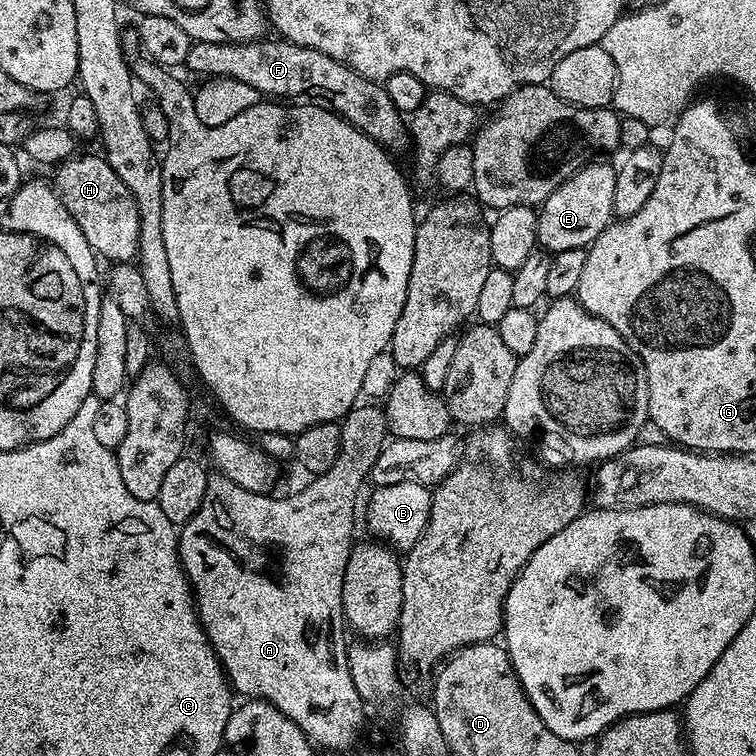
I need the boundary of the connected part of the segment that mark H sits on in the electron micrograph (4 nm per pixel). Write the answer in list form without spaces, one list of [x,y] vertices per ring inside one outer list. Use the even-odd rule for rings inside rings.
[[[77,154],[71,160],[63,160],[55,169],[56,180],[54,187],[60,195],[60,201],[66,206],[66,210],[78,222],[78,230],[86,234],[86,242],[90,242],[92,251],[101,261],[108,260],[112,264],[127,264],[136,260],[138,250],[138,202],[134,202],[134,194],[126,190],[126,182],[114,174],[114,170],[108,165],[103,155],[83,156]]]

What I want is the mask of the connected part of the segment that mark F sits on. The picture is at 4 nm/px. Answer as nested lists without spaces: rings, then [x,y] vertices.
[[[283,38],[268,39],[251,40],[245,44],[194,42],[190,46],[190,54],[186,54],[183,67],[196,76],[208,76],[204,78],[246,82],[246,86],[252,86],[264,98],[279,98],[284,102],[319,102],[331,108],[337,116],[344,117],[360,132],[365,132],[381,148],[393,150],[409,147],[409,125],[394,102],[390,102],[390,94],[386,94],[383,83],[367,80],[318,50],[292,44]]]

